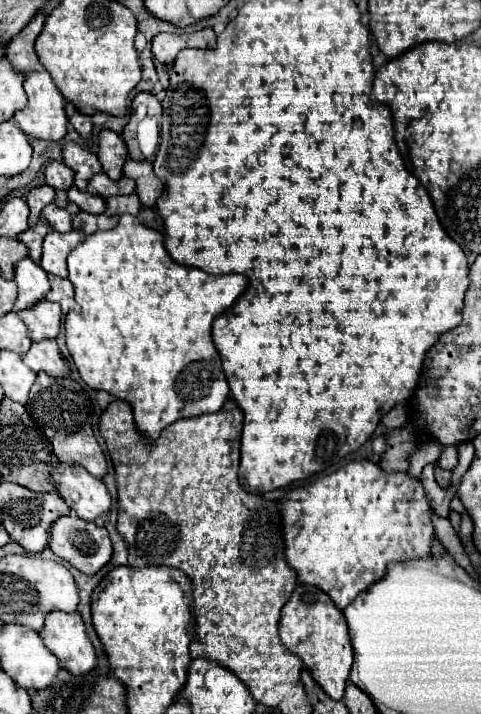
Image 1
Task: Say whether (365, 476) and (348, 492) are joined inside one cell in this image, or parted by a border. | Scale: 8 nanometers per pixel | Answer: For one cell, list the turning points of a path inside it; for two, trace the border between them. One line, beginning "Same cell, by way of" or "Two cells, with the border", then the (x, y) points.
Same cell, by way of (358, 480)

